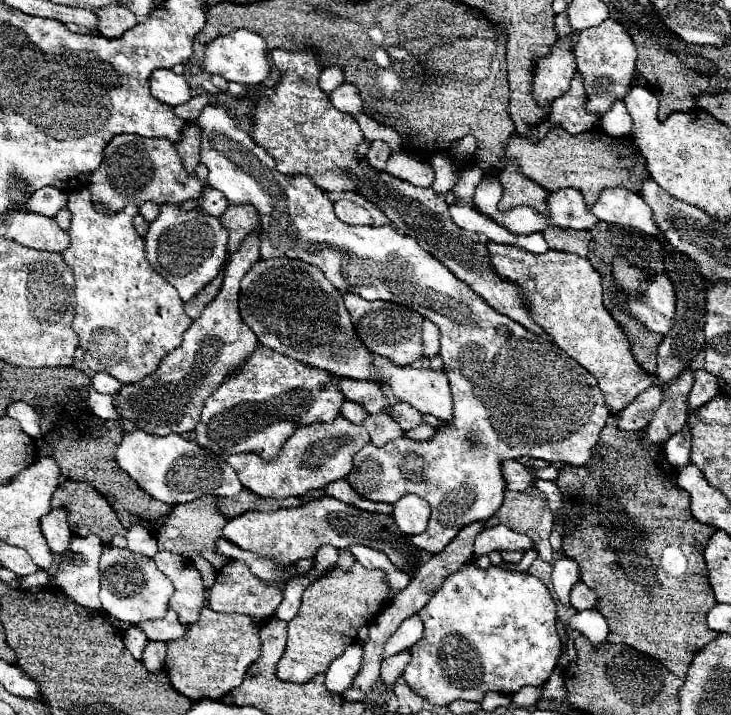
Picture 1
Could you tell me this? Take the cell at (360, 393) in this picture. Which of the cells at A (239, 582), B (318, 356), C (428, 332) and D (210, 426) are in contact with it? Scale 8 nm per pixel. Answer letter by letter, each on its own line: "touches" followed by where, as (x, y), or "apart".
A: apart
B: touches (356, 379)
C: apart
D: touches (339, 390)

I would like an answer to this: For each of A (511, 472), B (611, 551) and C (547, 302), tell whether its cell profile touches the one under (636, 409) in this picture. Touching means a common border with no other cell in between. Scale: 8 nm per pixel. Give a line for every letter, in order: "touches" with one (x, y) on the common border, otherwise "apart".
A: apart
B: touches (626, 429)
C: touches (634, 397)

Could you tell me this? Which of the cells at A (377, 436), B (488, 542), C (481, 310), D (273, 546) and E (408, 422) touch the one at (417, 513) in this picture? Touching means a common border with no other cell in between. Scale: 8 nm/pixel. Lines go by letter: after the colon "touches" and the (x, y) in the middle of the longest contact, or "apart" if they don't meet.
A: apart
B: apart
C: touches (426, 502)
D: touches (398, 527)
E: apart

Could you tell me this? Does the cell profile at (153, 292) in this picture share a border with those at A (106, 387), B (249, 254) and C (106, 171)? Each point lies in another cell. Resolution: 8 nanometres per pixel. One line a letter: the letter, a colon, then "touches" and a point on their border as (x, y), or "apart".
A: touches (111, 375)
B: touches (162, 359)
C: touches (128, 204)

